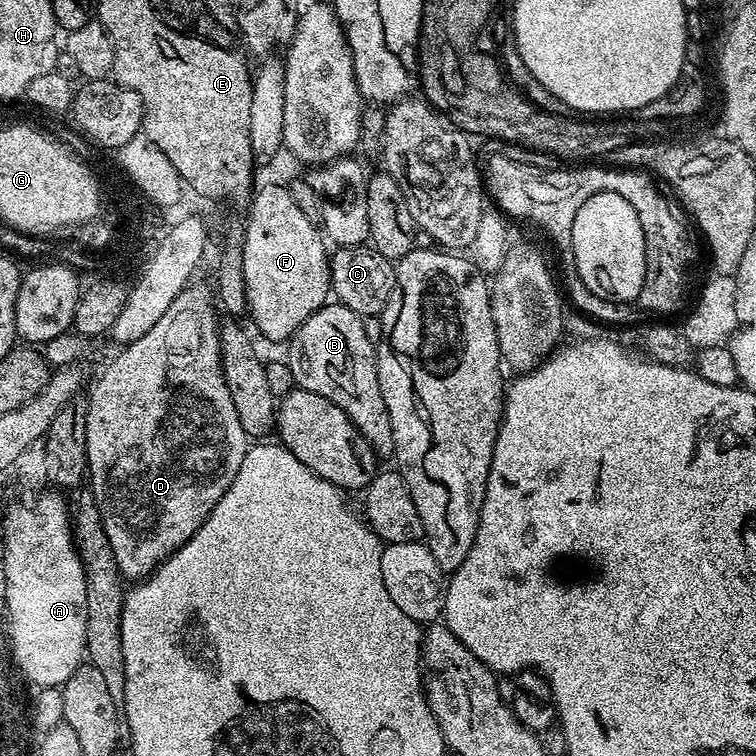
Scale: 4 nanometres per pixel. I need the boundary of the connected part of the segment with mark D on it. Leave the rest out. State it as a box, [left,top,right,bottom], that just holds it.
[85,283,250,582]

